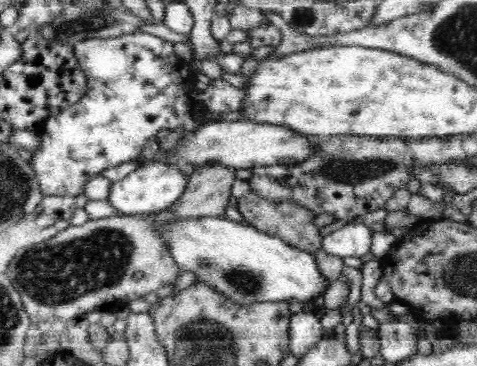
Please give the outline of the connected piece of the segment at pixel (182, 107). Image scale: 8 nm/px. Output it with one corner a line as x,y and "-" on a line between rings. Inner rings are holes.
131,32
117,37
102,38
102,37
87,37
86,40
80,40
73,46
76,51
76,57
79,58
79,62
83,66
83,70
87,74
86,78
90,78
90,92
86,92
86,96
65,111
59,112
56,116
47,117
42,122
42,126
38,128
38,134
40,134
40,140
42,140
42,146
40,150
33,154
33,160
31,162
32,168
36,170
36,178
38,179
38,188
42,191
44,196
46,195
58,195
58,196
72,196
76,197
79,194
84,194
84,183
86,180
90,180
95,177
98,172
106,170
106,168
114,168
114,166
120,166
124,162
136,161
140,157
142,148
149,138
155,136
160,130
169,129
170,131
176,130
179,126
183,128
182,138
188,138
192,134
196,134
196,130
200,130
204,124
208,122
214,122
207,119
207,113
213,112
214,114
226,114
230,110
241,110
241,106
244,100
243,90
232,86
229,82
221,79
214,79
210,82
204,82
199,76
195,76
191,70
190,64
183,62
174,53
174,43
164,40
162,37
154,36
144,32

